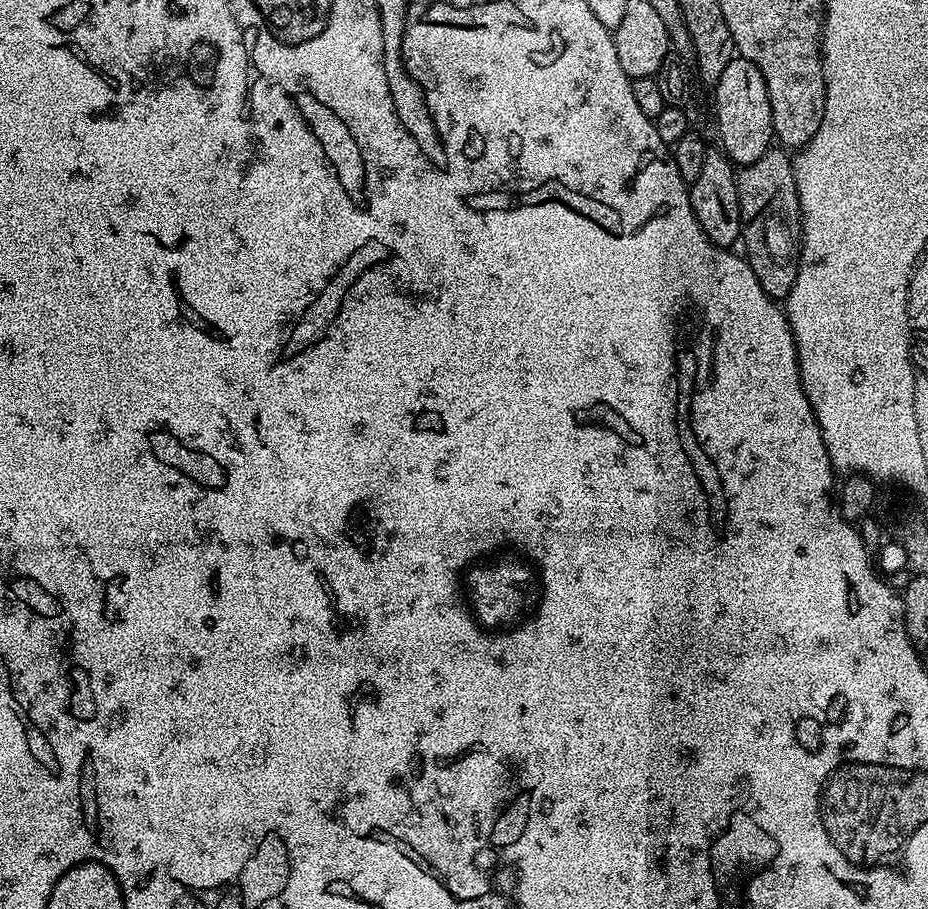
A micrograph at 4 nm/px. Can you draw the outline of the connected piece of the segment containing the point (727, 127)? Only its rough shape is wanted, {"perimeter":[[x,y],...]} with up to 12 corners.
{"perimeter":[[733,58],[714,85],[716,124],[733,165],[774,144],[766,82]]}

